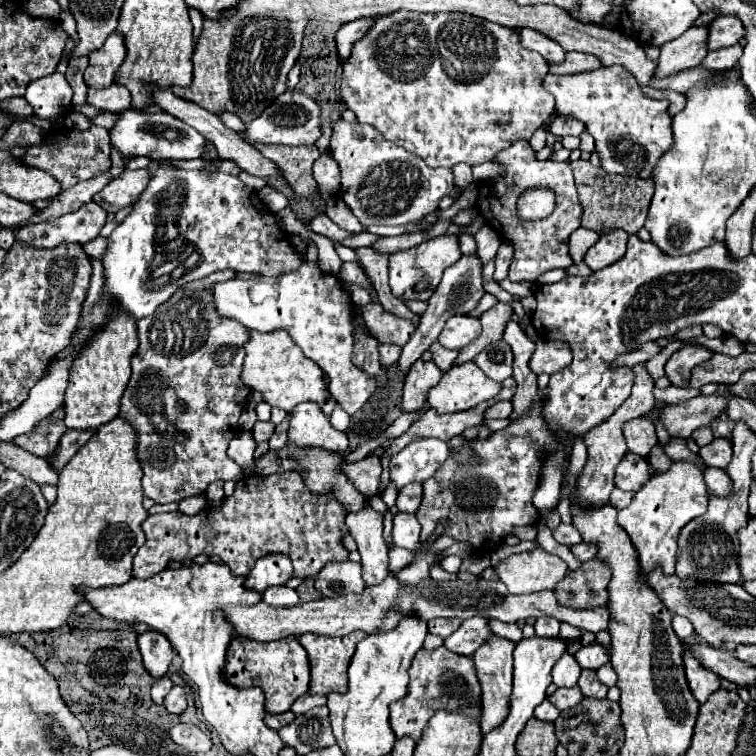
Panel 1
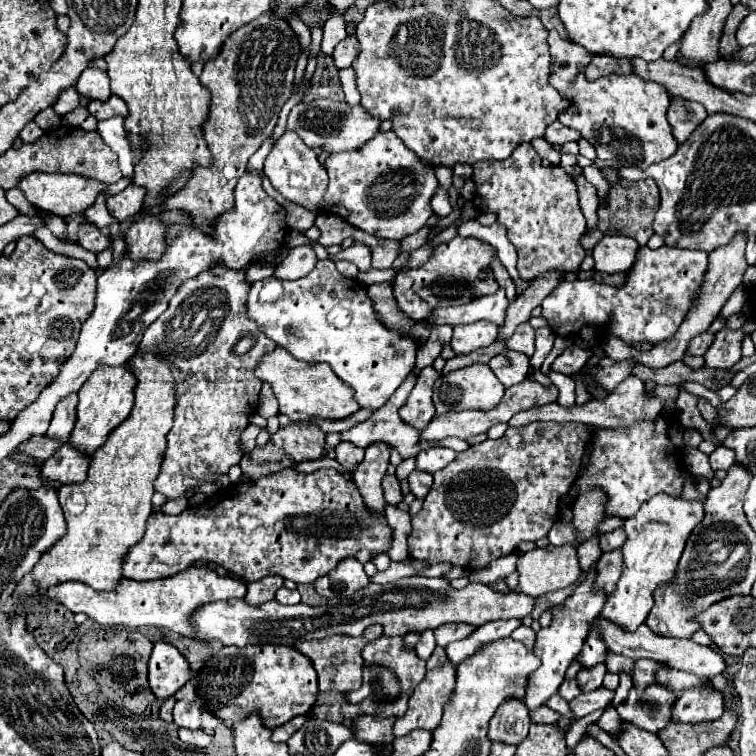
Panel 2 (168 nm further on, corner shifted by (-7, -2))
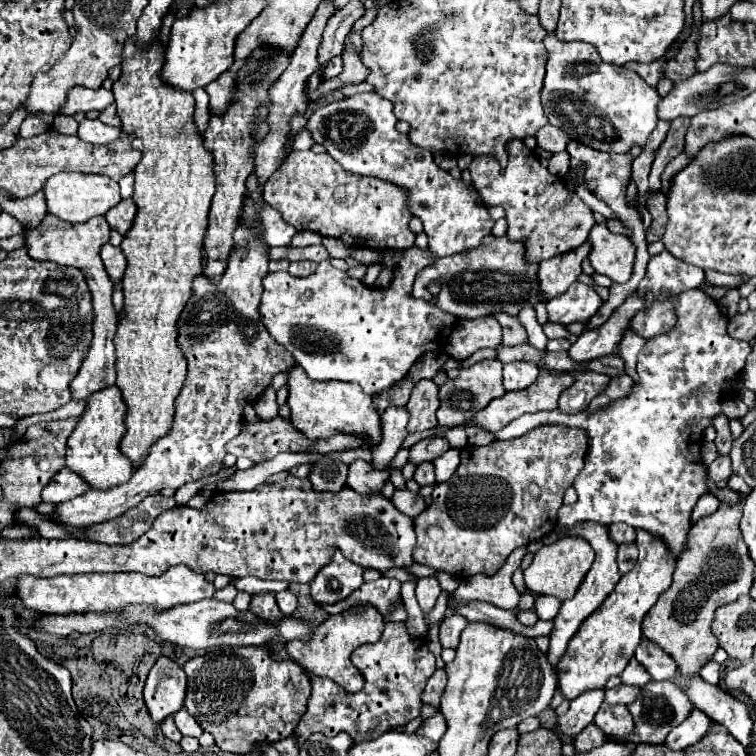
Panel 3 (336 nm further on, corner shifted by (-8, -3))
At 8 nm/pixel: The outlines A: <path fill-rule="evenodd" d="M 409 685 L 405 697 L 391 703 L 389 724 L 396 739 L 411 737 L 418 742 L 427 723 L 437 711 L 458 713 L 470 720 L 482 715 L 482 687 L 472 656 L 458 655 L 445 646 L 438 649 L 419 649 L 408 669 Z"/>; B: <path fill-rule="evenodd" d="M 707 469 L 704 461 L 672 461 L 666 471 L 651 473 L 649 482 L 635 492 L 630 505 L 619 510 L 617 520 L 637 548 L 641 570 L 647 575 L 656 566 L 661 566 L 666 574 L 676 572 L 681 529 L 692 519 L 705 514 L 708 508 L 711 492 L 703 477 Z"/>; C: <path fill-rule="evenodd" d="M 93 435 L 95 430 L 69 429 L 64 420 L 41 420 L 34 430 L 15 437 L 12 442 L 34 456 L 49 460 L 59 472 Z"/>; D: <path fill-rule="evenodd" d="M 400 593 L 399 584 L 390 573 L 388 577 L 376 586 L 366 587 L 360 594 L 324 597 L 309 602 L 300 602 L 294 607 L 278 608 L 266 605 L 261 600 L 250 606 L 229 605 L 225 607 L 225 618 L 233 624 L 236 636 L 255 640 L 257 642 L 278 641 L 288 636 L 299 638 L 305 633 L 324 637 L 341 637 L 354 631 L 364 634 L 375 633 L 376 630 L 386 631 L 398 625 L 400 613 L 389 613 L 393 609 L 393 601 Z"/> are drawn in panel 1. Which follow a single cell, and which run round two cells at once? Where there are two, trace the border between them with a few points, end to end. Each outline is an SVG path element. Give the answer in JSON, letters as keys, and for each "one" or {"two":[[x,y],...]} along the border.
{"A":"one","B":"one","C":{"two":[[67,427],[61,434],[56,450],[49,460]]},"D":"one"}

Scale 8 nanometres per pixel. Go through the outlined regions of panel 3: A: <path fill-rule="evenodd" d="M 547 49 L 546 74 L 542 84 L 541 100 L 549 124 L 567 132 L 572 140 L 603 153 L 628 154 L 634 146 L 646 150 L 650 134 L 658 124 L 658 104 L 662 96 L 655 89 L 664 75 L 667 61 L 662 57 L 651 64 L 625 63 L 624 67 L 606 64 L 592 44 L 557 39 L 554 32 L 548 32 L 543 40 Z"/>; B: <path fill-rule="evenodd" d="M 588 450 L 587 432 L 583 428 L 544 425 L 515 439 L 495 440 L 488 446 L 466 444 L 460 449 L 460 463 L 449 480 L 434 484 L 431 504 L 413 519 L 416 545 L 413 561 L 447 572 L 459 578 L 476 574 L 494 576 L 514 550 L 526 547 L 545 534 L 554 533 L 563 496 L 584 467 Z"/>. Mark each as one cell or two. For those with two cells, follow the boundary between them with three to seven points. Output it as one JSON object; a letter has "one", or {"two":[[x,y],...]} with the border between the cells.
{"A":{"two":[[624,67],[633,69],[647,83],[654,87]]},"B":"one"}

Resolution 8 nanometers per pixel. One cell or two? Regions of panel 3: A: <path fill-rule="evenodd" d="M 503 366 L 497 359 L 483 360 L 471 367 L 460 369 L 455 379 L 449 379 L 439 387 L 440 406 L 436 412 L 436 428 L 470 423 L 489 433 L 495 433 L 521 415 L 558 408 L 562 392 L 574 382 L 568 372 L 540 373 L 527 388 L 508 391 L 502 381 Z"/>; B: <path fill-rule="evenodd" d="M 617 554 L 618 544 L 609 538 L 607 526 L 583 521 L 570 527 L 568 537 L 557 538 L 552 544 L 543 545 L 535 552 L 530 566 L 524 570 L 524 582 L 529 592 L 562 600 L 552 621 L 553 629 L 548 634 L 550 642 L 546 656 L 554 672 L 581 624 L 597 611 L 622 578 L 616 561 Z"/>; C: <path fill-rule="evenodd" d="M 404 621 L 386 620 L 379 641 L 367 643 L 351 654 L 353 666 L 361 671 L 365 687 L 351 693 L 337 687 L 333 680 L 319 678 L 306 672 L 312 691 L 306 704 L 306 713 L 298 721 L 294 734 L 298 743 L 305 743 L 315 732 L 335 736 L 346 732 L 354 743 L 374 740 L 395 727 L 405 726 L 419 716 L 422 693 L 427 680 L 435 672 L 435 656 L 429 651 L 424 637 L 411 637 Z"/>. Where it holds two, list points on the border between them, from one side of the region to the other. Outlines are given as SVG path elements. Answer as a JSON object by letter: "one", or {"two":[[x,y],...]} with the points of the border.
{"A":{"two":[[508,391],[494,398],[485,407],[480,409],[470,422]]},"B":{"two":[[568,537],[584,538],[594,552],[594,557],[576,591],[572,596],[562,600]]},"C":"one"}

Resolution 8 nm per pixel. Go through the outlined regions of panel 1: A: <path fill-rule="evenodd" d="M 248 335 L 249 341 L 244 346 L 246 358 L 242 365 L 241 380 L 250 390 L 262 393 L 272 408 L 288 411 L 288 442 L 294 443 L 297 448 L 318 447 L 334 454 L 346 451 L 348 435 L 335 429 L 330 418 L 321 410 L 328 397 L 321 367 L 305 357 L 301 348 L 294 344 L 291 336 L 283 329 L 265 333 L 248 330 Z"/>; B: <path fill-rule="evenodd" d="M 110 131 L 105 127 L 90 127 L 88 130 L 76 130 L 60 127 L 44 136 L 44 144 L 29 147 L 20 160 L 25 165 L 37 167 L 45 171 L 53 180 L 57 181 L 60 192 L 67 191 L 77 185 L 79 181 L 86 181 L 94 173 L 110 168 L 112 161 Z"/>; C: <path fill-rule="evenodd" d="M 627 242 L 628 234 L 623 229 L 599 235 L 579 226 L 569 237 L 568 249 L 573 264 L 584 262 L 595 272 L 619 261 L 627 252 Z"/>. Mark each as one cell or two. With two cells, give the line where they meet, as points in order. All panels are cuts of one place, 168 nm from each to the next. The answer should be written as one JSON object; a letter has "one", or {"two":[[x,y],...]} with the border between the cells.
{"A":{"two":[[320,406],[313,401],[304,401],[299,402],[288,412]]},"B":"one","C":{"two":[[600,235],[584,253],[583,261]]}}

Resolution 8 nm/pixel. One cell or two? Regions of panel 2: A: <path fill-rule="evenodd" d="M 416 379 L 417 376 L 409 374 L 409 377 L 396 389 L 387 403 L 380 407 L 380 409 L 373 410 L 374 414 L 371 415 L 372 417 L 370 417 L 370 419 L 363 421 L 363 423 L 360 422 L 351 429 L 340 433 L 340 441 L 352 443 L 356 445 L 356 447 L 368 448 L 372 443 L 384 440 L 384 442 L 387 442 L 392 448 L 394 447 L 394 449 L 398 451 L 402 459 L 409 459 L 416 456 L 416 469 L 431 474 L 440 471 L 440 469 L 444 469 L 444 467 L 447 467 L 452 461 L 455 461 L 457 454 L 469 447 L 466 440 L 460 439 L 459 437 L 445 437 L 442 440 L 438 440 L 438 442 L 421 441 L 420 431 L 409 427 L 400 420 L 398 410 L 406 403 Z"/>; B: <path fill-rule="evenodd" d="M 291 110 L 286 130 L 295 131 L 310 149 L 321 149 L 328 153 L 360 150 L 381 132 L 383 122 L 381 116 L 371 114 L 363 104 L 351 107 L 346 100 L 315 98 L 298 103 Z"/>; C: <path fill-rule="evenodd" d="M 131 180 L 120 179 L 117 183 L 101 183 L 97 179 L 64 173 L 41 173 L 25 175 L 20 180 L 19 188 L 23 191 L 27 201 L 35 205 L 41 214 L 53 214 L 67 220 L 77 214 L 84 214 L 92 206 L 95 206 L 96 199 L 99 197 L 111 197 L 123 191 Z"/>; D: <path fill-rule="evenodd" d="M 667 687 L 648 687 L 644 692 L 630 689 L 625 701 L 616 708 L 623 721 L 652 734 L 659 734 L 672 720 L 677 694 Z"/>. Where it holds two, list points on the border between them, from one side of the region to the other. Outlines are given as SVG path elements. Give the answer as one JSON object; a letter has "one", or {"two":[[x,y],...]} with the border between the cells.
{"A":{"two":[[456,454],[449,447],[432,446],[425,448],[416,456]]},"B":"one","C":"one","D":"one"}

